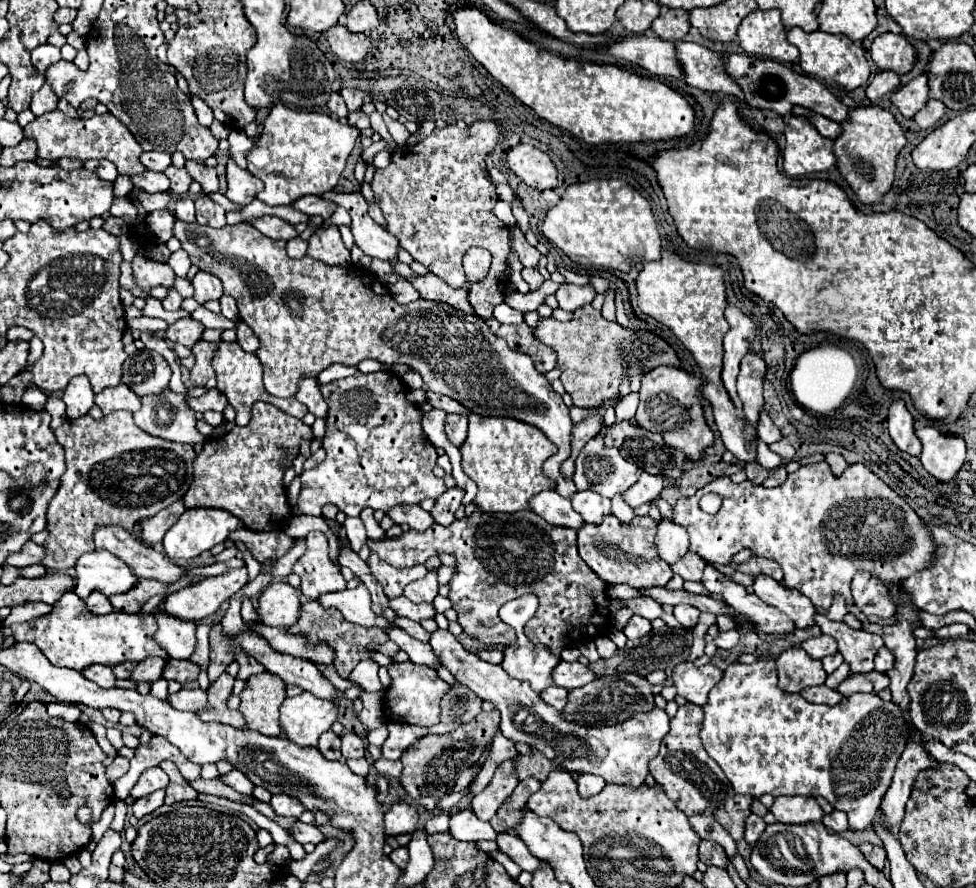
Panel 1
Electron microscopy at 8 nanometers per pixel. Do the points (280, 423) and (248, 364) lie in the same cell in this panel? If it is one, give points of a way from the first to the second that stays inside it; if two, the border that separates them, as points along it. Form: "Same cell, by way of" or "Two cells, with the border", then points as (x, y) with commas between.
Two cells, with the border (237, 425), (245, 426), (249, 424), (251, 409), (257, 401), (272, 403), (275, 407), (280, 407), (281, 411), (286, 411), (287, 415), (302, 419)

